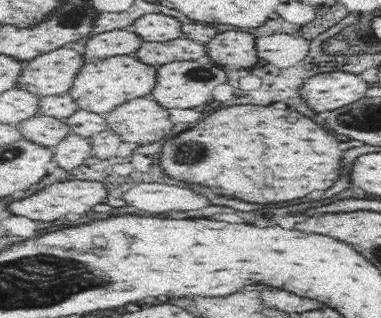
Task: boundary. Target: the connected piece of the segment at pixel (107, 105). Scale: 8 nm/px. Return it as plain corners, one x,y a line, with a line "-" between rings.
136,54
88,60
69,92
80,108
104,114
130,99
152,95
157,82
158,68
150,63
144,63

